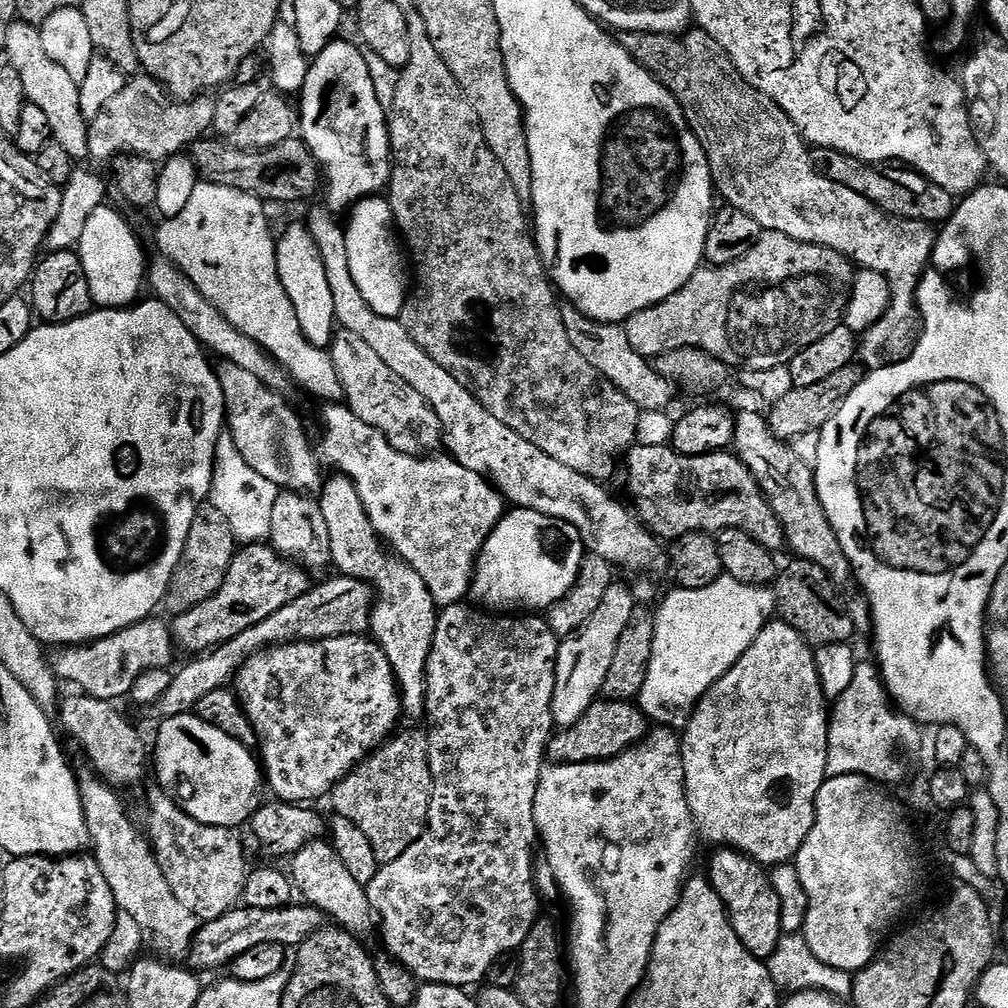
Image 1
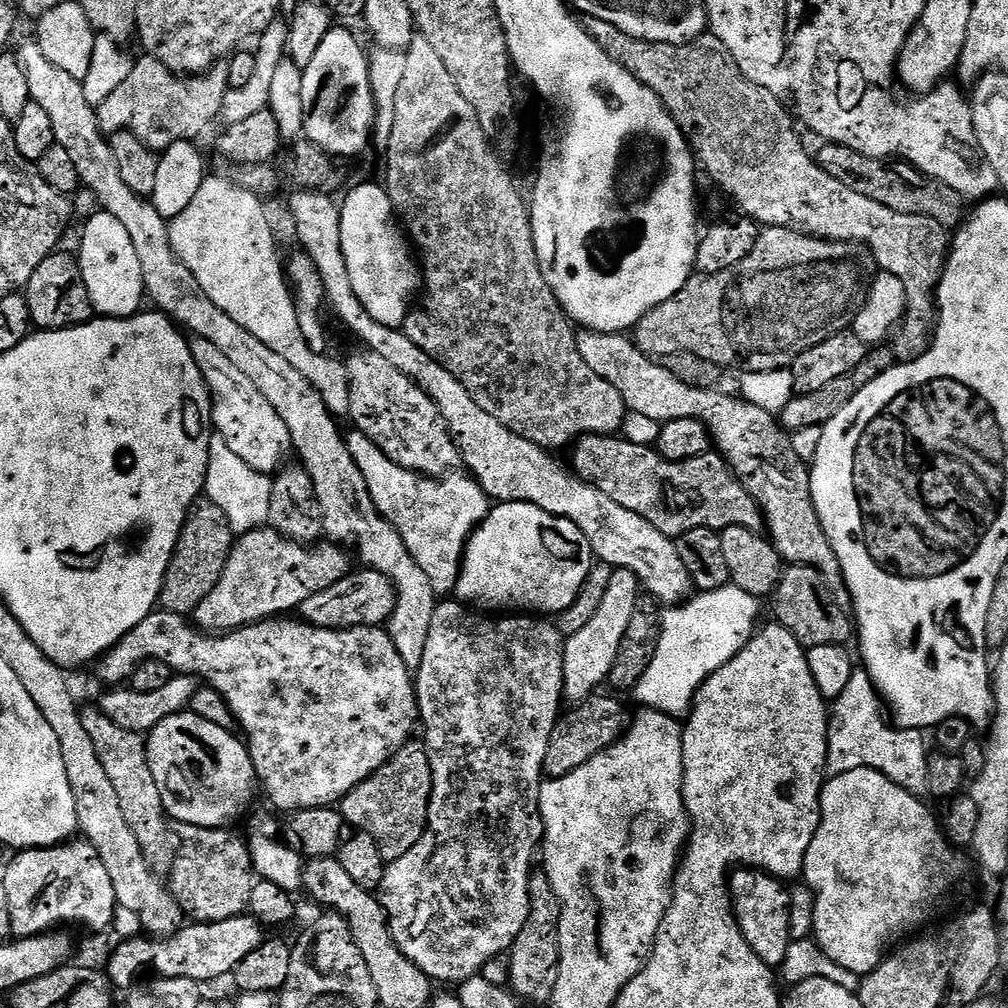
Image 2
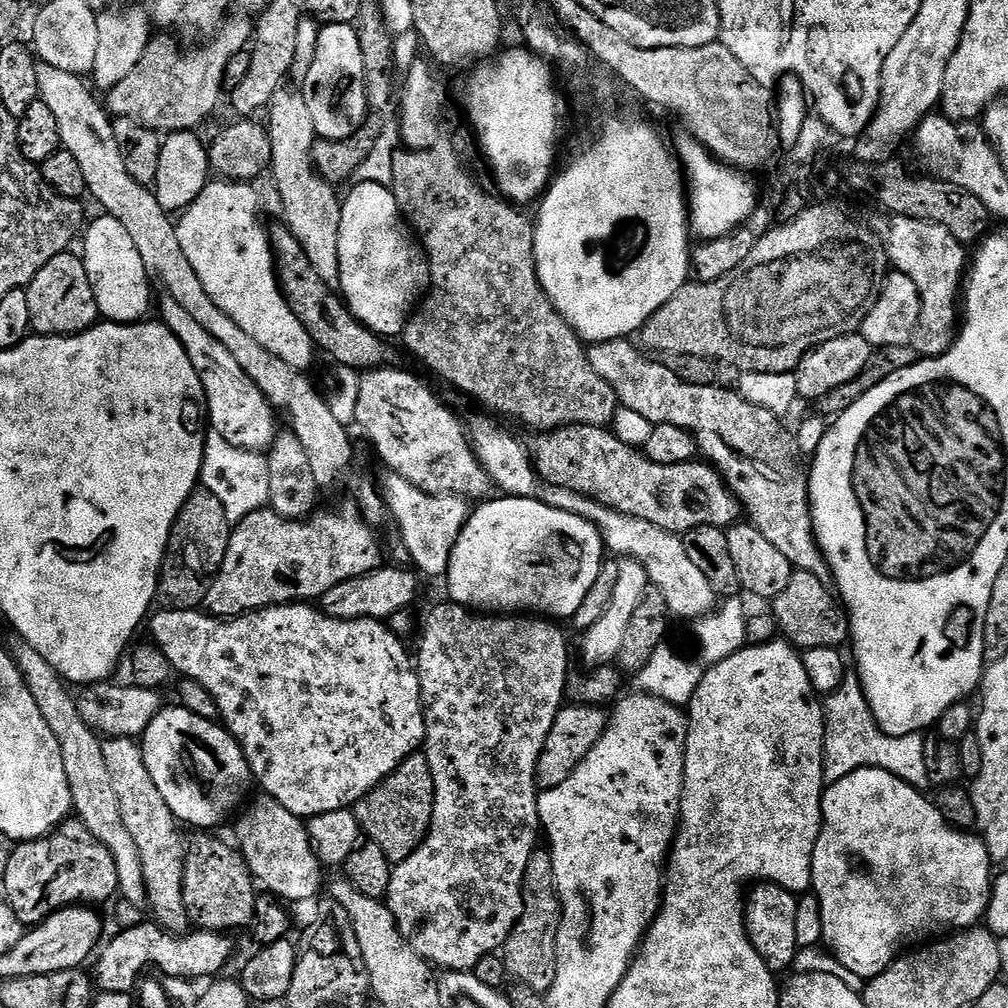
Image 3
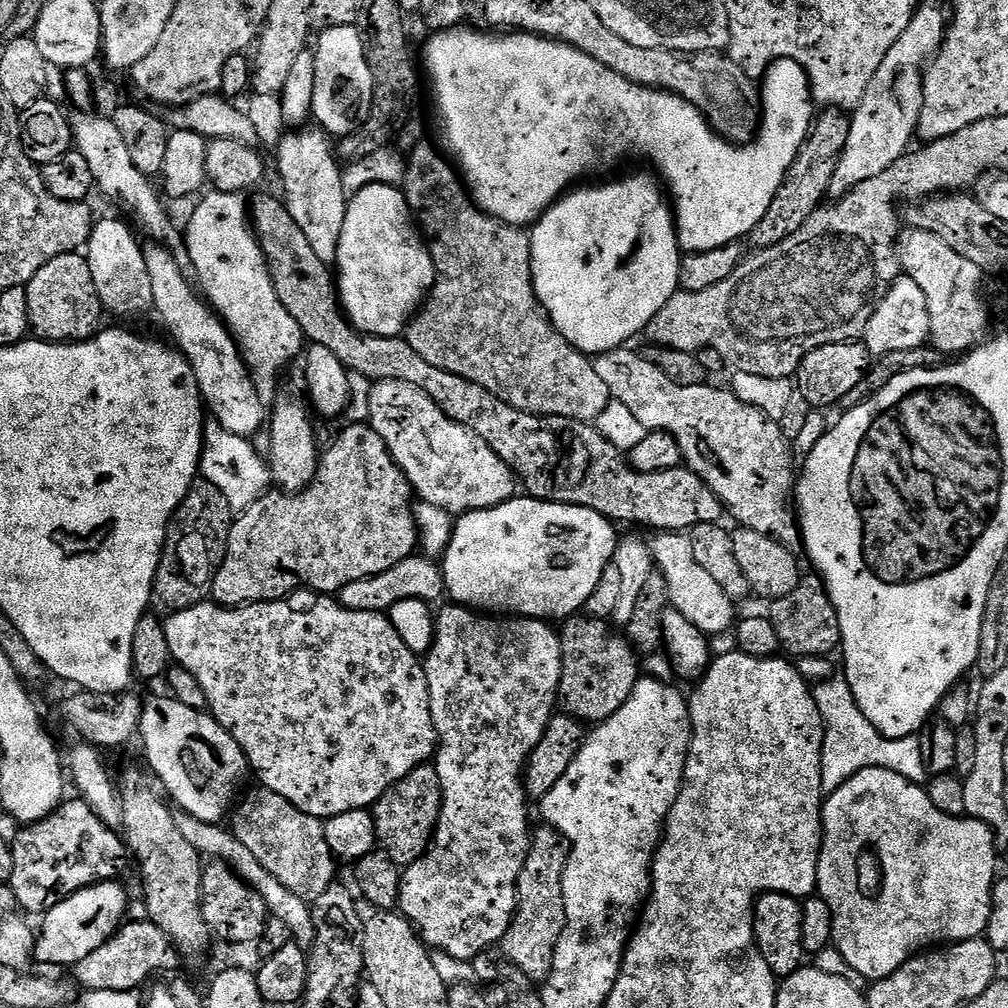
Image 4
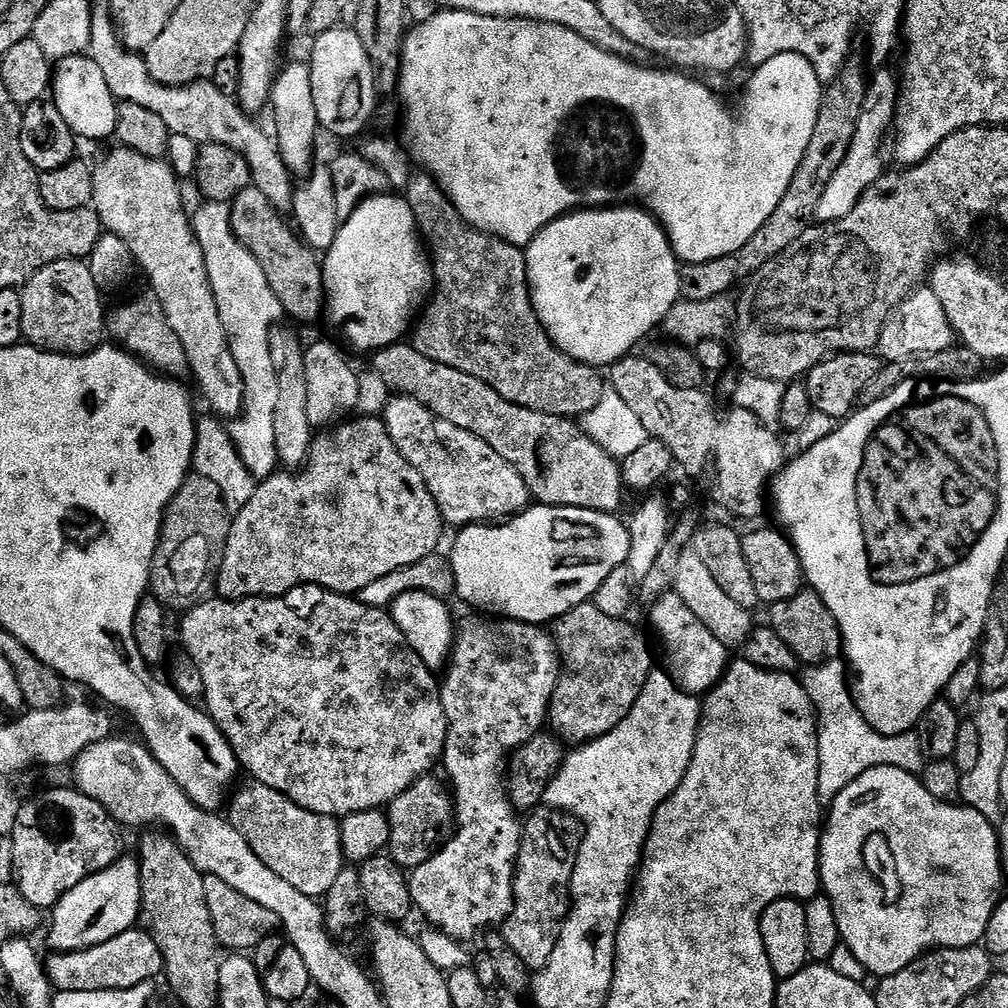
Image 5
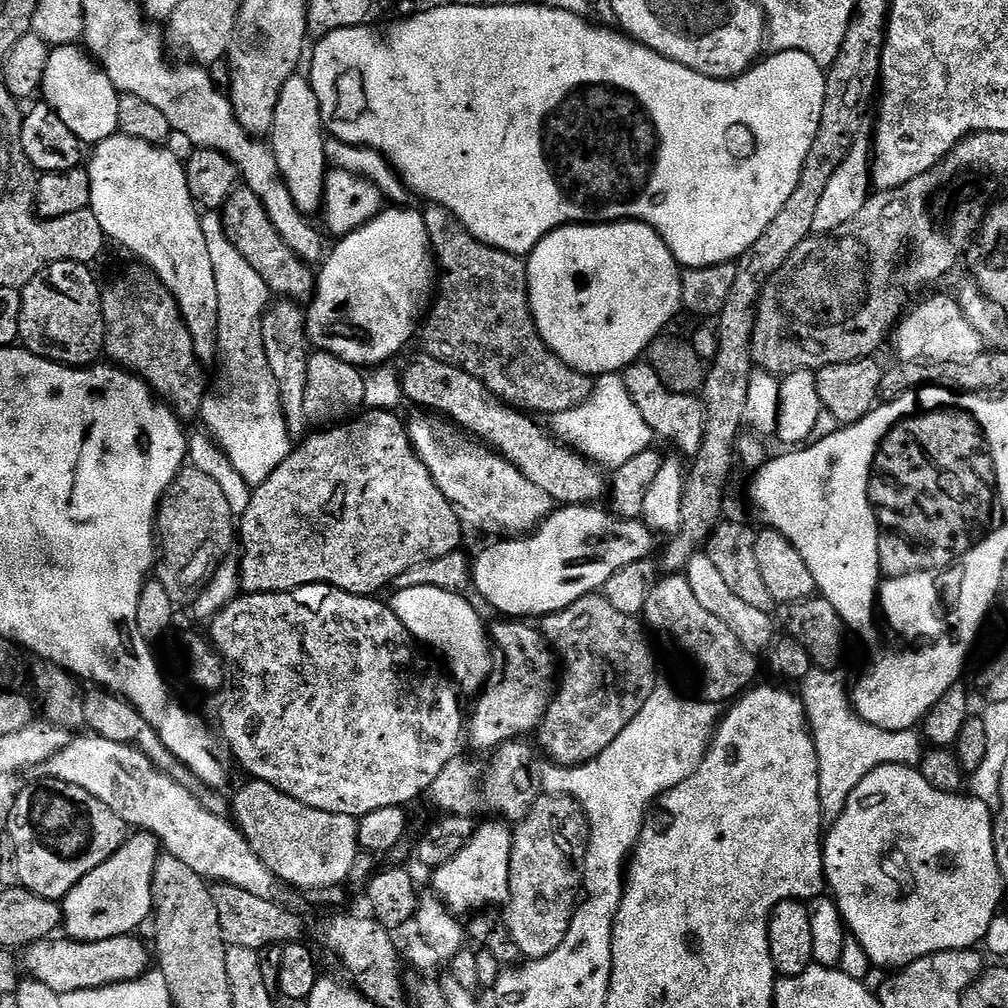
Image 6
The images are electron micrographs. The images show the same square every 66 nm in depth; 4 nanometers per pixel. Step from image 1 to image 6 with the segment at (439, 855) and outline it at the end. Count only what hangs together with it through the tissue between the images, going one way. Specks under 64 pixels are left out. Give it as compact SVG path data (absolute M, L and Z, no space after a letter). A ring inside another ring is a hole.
M504 618L499 622L501 624L491 625L490 640L504 661L493 674L492 681L483 685L479 693L481 696L476 700L476 709L472 716L470 712L466 720L467 743L469 740L478 751L484 753L499 748L508 740L523 737L523 732L535 733L544 720L558 680L557 653L545 640L539 627L531 628L528 625L531 623L517 622L512 618ZM492 818L489 821L489 824L481 823L477 827L470 842L466 842L466 846L462 846L462 850L458 850L458 854L454 854L450 862L438 866L431 873L431 891L440 898L449 911L460 918L508 903L513 829L499 818Z

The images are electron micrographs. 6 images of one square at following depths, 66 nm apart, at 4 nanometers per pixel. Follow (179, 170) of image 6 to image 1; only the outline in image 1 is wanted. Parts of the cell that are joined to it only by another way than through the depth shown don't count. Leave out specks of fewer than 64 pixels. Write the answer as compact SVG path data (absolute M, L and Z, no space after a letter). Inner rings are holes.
M227 362L216 368L224 395L226 428L233 436L234 446L245 462L277 485L280 490L319 493L324 487L325 473L320 473L320 460L308 441L308 432L300 416L288 405L288 396L267 388L254 374Z

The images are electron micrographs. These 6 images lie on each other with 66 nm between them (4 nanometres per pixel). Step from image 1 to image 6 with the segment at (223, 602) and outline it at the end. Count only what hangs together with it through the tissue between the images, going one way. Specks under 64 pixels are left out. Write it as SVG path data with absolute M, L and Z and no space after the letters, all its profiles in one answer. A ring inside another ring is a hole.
M368 410L327 430L316 430L313 436L305 435L299 441L300 448L293 447L287 458L278 466L278 470L270 474L270 478L251 489L250 504L238 520L238 548L244 551L238 556L238 571L240 586L245 593L293 592L294 589L307 584L329 584L332 588L340 588L355 596L375 597L387 584L391 585L403 572L410 570L410 566L418 566L422 562L442 558L461 547L462 525L456 507L449 502L446 494L442 494L442 490L438 490L434 478L430 478L430 470L426 470L426 466L412 449L405 421L400 421L398 416L395 411Z

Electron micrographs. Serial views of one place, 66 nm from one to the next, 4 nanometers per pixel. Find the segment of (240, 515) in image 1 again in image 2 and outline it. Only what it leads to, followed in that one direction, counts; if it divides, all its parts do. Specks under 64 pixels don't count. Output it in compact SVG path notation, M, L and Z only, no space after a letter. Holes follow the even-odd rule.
M219 434L212 436L204 492L226 514L235 535L241 536L245 532L252 532L253 529L263 527L267 523L272 481L267 473L258 472L247 466Z

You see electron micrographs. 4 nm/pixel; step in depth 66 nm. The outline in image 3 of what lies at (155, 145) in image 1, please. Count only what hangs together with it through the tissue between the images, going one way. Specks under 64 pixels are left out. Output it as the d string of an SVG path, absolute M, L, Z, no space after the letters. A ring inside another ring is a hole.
M251 19L231 20L205 43L205 48L193 52L183 52L168 34L149 40L138 66L118 86L107 89L107 111L113 117L134 118L161 134L199 129L199 124L219 106L220 95L225 95L224 75L230 58L245 51L254 36Z

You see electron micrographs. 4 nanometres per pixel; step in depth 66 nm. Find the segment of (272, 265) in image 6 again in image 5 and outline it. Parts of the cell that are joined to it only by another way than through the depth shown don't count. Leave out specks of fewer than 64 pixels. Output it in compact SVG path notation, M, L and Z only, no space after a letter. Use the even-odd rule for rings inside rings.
M255 186L242 190L242 194L230 201L230 207L232 233L254 258L258 258L258 266L262 266L262 274L266 274L266 282L270 282L270 290L274 290L274 298L278 298L284 308L285 317L293 316L297 325L312 324L319 316L321 319L326 312L321 257L304 243L293 225L284 221L285 217L272 205L270 198Z

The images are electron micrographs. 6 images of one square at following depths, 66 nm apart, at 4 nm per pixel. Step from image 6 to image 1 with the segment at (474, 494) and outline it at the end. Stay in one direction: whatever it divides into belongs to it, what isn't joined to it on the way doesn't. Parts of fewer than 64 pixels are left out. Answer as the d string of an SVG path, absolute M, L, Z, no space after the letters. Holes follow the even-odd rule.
M337 331L332 340L330 355L334 370L338 370L338 378L342 382L347 408L362 418L366 426L381 432L390 446L394 446L394 450L418 456L421 453L435 453L441 447L442 433L434 410L430 410L414 386L402 382L402 378L390 370L390 366L386 366L386 362L382 362L382 358L378 358L378 354L374 354L374 350L370 350L370 346L358 338L358 334Z

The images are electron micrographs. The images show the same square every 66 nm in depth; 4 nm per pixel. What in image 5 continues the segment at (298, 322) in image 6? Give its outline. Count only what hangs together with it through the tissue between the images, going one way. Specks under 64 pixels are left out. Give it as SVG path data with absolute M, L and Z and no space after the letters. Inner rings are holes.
M277 326L270 334L270 358L274 358L274 370L278 378L278 399L274 405L274 446L278 450L278 461L285 469L299 470L308 463L308 452L312 449L314 429L306 412L306 373L303 361L305 345L300 345L297 329Z

